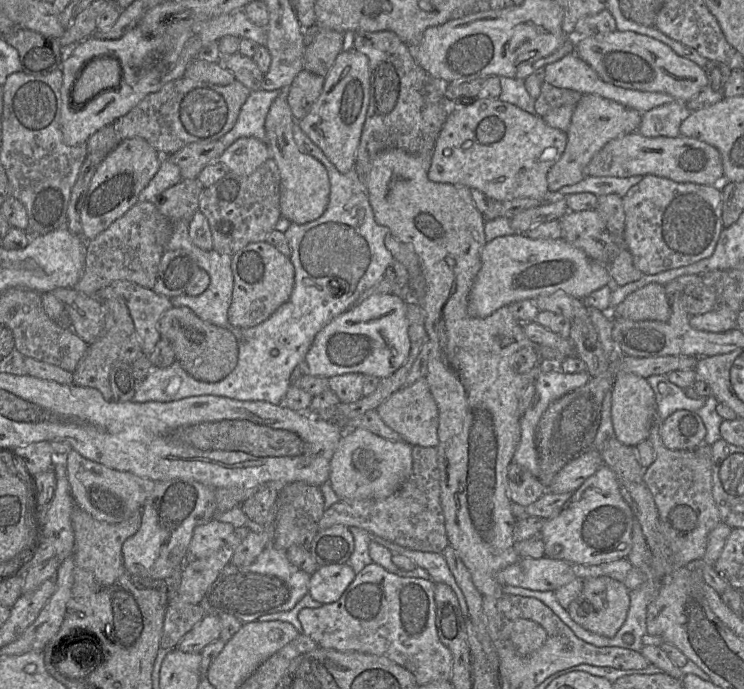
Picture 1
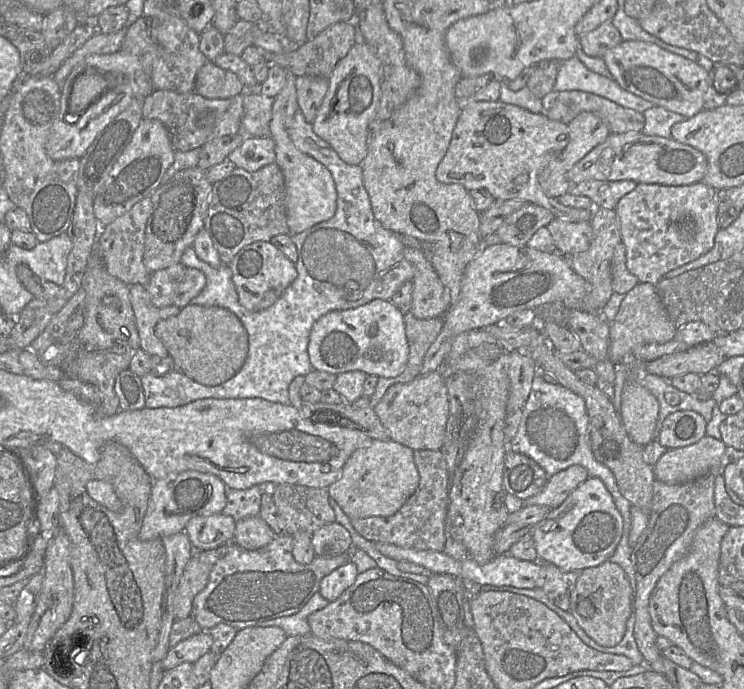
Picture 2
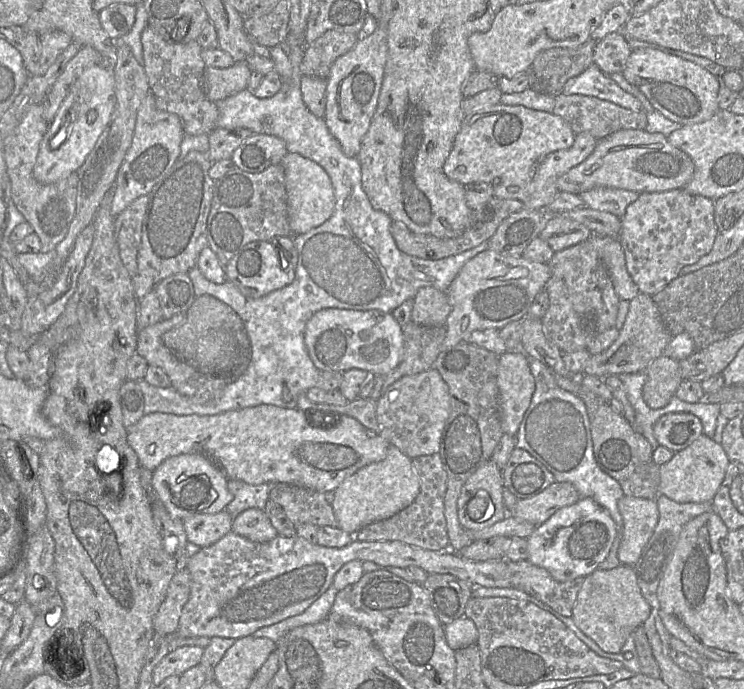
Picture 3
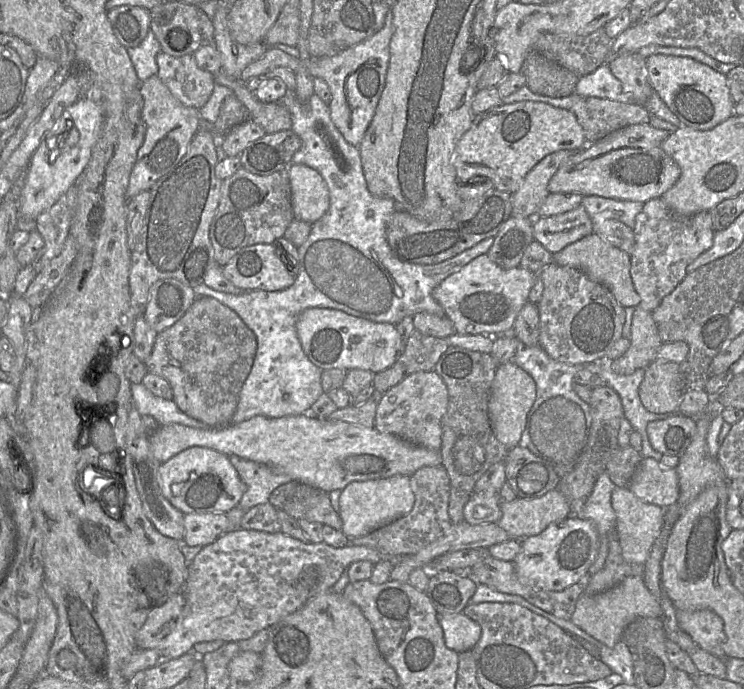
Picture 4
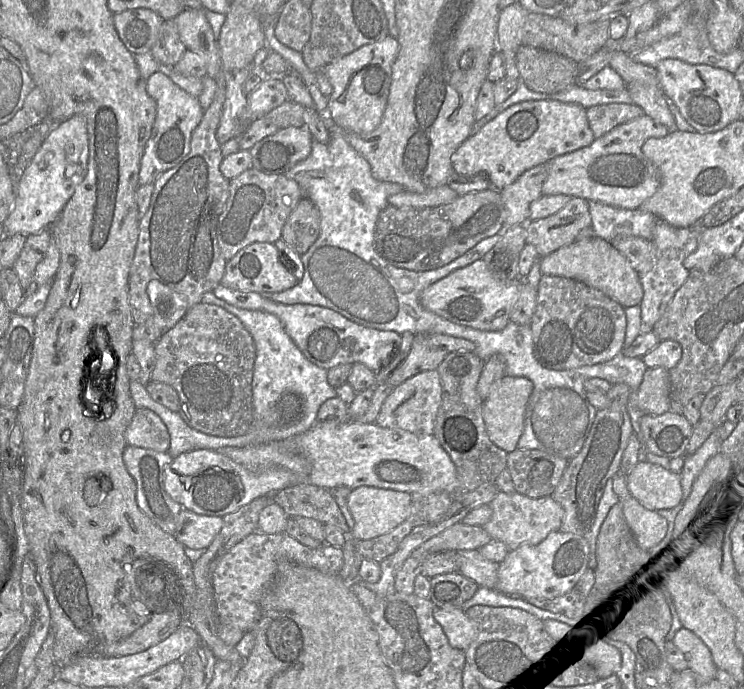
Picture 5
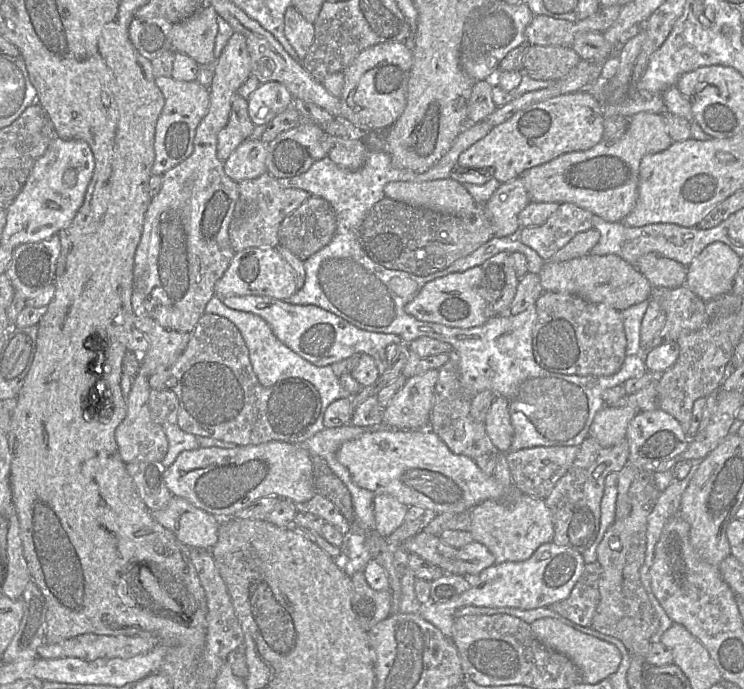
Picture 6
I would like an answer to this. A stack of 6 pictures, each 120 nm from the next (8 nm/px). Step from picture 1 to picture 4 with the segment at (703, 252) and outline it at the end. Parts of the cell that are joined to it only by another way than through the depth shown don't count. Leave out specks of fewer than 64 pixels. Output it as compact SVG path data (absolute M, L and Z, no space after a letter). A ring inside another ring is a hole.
M653 198L644 203L641 212L636 216L633 228L635 247L630 255L630 275L636 292L641 297L643 309L653 312L663 298L669 295L687 275L687 266L701 253L713 244L715 231L712 226L710 211L700 211L690 216L681 216L671 211L659 198Z

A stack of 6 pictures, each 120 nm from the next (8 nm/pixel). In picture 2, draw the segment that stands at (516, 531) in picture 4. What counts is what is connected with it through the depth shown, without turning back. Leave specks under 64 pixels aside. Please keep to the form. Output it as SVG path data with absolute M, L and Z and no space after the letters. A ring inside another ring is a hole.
M572 465L549 477L542 491L526 499L524 505L540 505L555 509L589 477L583 466Z

